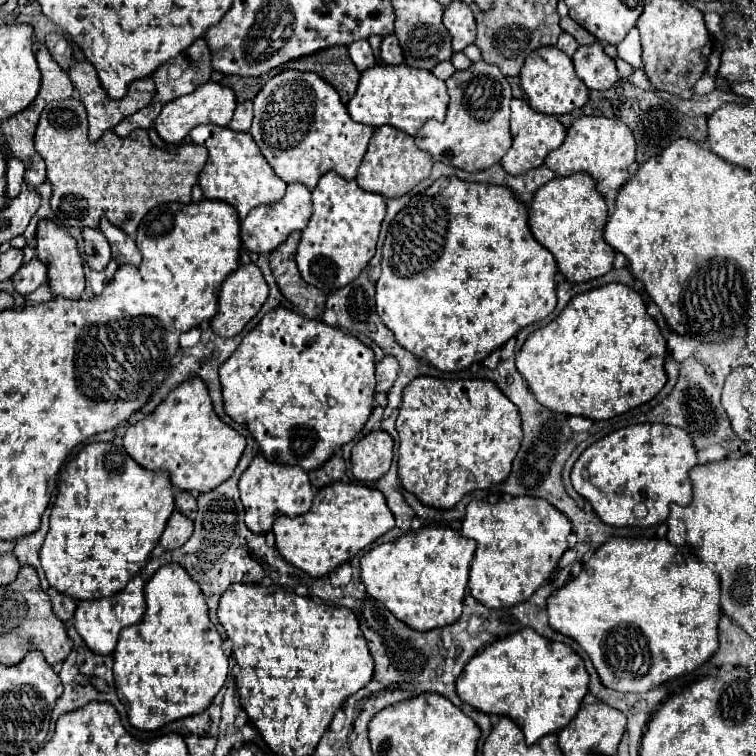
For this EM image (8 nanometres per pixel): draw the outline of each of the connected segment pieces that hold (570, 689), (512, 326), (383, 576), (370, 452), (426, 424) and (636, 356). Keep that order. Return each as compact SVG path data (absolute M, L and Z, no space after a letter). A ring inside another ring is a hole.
M531 628L495 640L473 656L457 680L457 694L465 704L515 720L525 732L525 742L535 744L549 732L559 732L575 718L587 694L589 674L583 658L563 642L551 642Z
M455 176L437 178L393 218L383 244L381 266L375 298L379 318L403 348L447 372L481 362L521 328L547 318L557 306L553 254L533 238L527 206L515 200L507 188L495 184L465 182Z
M423 526L393 542L371 548L361 558L361 582L389 612L415 630L433 630L459 620L475 542L447 526Z
M371 432L361 438L351 450L351 470L359 482L375 482L389 468L393 460L393 438L383 432Z
M417 376L403 390L403 406L399 408L397 432L399 432L399 478L401 478L401 484L407 492L413 492L423 504L433 506L433 508L453 508L461 500L461 496L465 496L467 492L483 490L491 482L495 482L495 484L503 482L511 472L511 464L515 460L515 454L521 444L521 434L523 434L521 424L519 424L519 412L515 412L515 404L511 404L511 400L507 400L507 396L503 396L495 388L495 384L491 384L491 380L479 380L479 378L475 378L475 380L445 380L445 378L431 378L431 376Z
M607 284L571 298L565 310L547 326L535 330L517 354L517 370L527 380L539 404L553 412L609 420L655 398L667 382L667 342L657 322L647 314L643 296L625 284Z

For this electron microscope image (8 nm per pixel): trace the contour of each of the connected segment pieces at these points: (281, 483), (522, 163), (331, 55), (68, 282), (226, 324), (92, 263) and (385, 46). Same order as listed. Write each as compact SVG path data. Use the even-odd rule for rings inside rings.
M257 454L253 462L247 466L247 470L241 474L239 492L245 508L245 524L259 534L269 532L275 518L281 514L299 516L303 512L309 512L311 500L315 496L315 488L311 486L309 476L303 468L267 462L267 458L261 454Z
M511 100L511 136L513 136L513 144L507 150L507 154L501 158L503 168L509 174L523 174L531 168L537 168L545 162L545 156L559 148L561 142L565 140L565 126L549 114L541 114L537 110L533 110L525 100Z
M347 46L319 50L311 56L303 56L287 64L287 68L295 68L303 72L309 70L309 72L323 76L335 90L339 90L343 104L347 104L353 98L357 82L359 82L359 70L351 62Z
M41 220L37 226L37 258L43 260L43 264L47 264L47 278L49 278L49 288L53 296L63 296L69 300L77 300L83 298L83 290L85 290L85 272L83 272L83 264L81 264L81 256L79 256L79 248L77 242L73 240L73 236L55 226L51 220Z
M255 264L239 266L235 272L231 272L225 278L225 282L221 286L221 292L219 292L219 310L211 318L213 332L217 336L221 336L221 338L233 338L233 336L237 336L245 328L245 324L261 310L263 302L267 300L267 294L269 294L269 288L267 288L267 282L263 280L261 270Z
M83 228L83 240L85 240L85 262L91 270L103 272L105 266L111 260L111 252L109 252L109 244L107 238L103 236L103 232L95 230L95 228Z
M393 34L385 36L381 42L381 60L385 64L403 64L403 54L401 54L399 42Z

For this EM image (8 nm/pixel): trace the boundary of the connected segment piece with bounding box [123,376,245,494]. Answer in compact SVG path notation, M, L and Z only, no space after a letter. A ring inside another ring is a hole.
M197 376L181 382L147 418L129 426L123 446L143 468L165 470L173 486L201 494L213 490L233 474L245 450L245 436L215 414L207 384Z

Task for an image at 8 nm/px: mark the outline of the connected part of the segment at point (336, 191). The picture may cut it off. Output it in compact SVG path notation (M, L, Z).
M335 172L323 174L313 190L313 216L307 228L301 232L295 256L303 280L323 292L333 292L355 280L375 254L383 218L383 196L375 192L363 192L355 180L343 180Z

